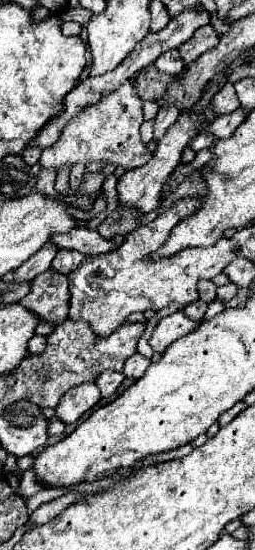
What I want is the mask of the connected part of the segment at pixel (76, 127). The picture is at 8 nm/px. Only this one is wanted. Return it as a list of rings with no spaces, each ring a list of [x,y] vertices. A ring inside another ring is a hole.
[[[125,81],[119,89],[103,95],[97,103],[81,109],[61,131],[55,145],[43,149],[39,159],[41,167],[59,169],[63,165],[75,165],[87,161],[105,161],[123,169],[135,169],[151,159],[145,143],[141,143],[139,127],[143,123],[143,101],[137,97],[135,87]]]

